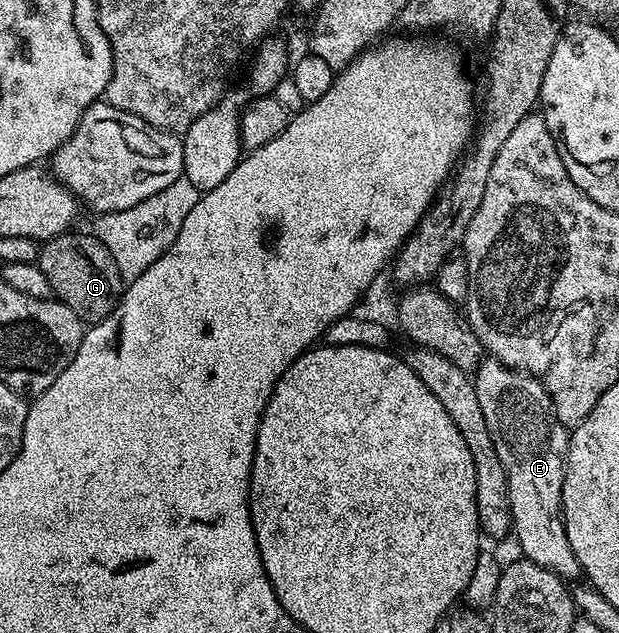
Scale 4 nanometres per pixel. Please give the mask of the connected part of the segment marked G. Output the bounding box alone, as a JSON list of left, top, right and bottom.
[35,232,123,325]

